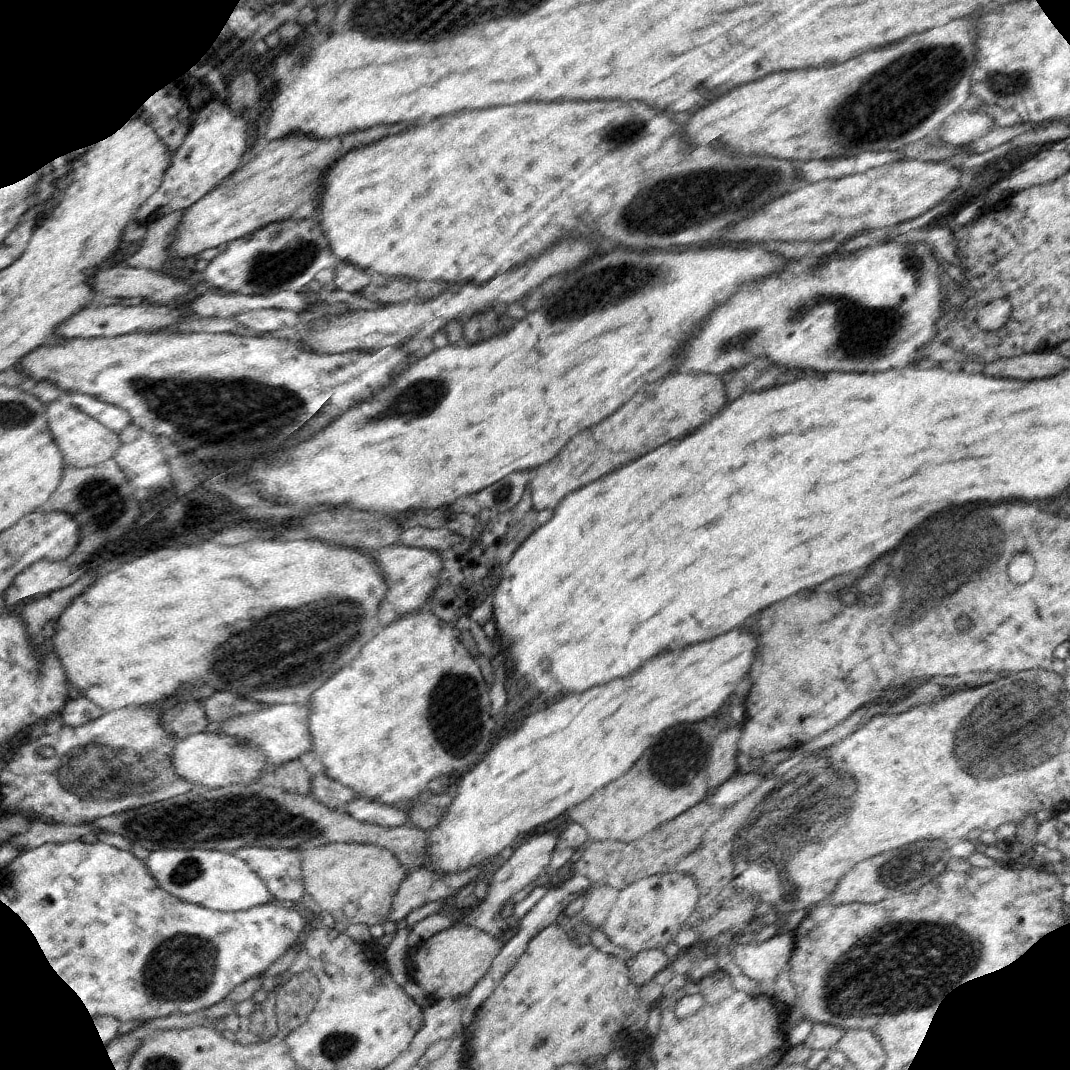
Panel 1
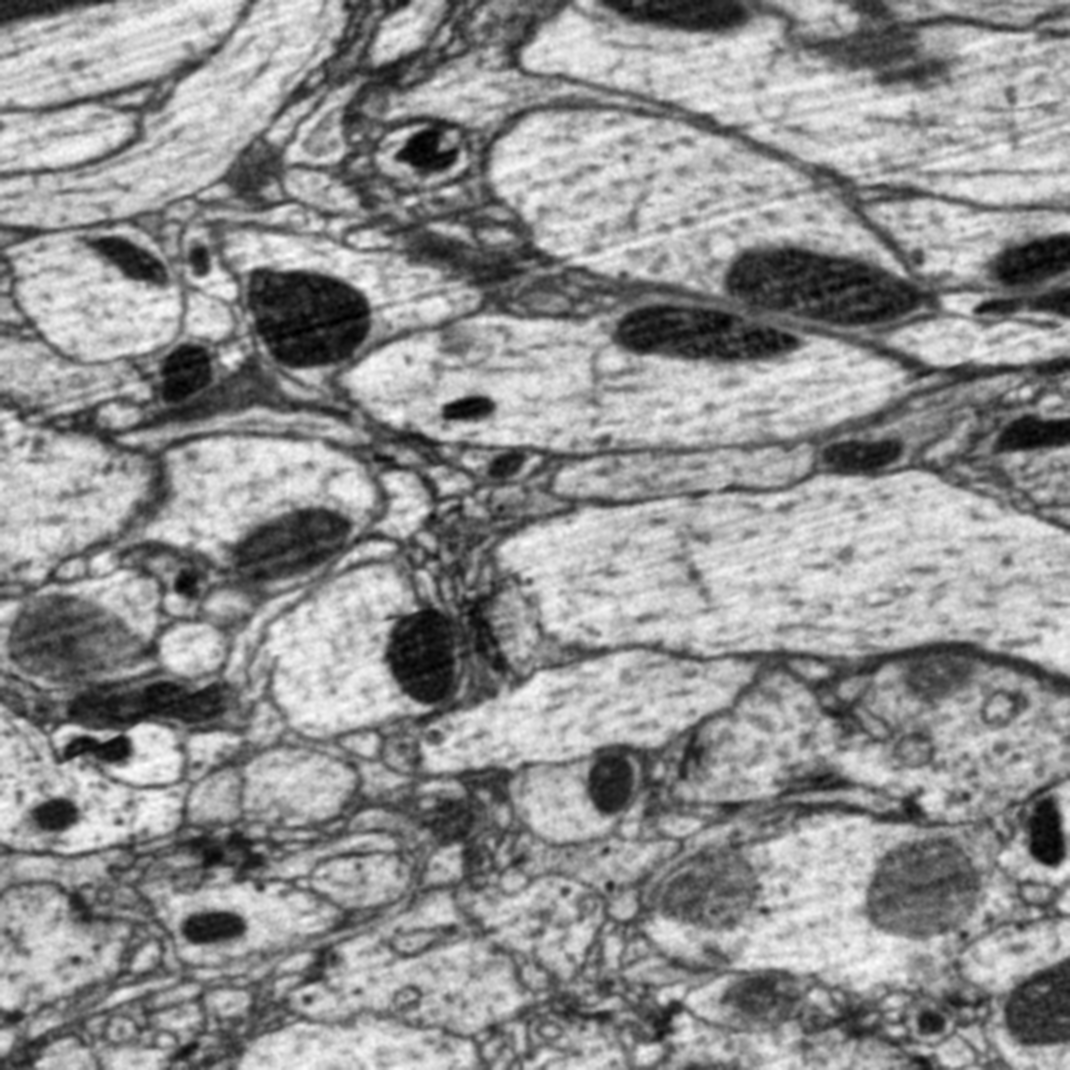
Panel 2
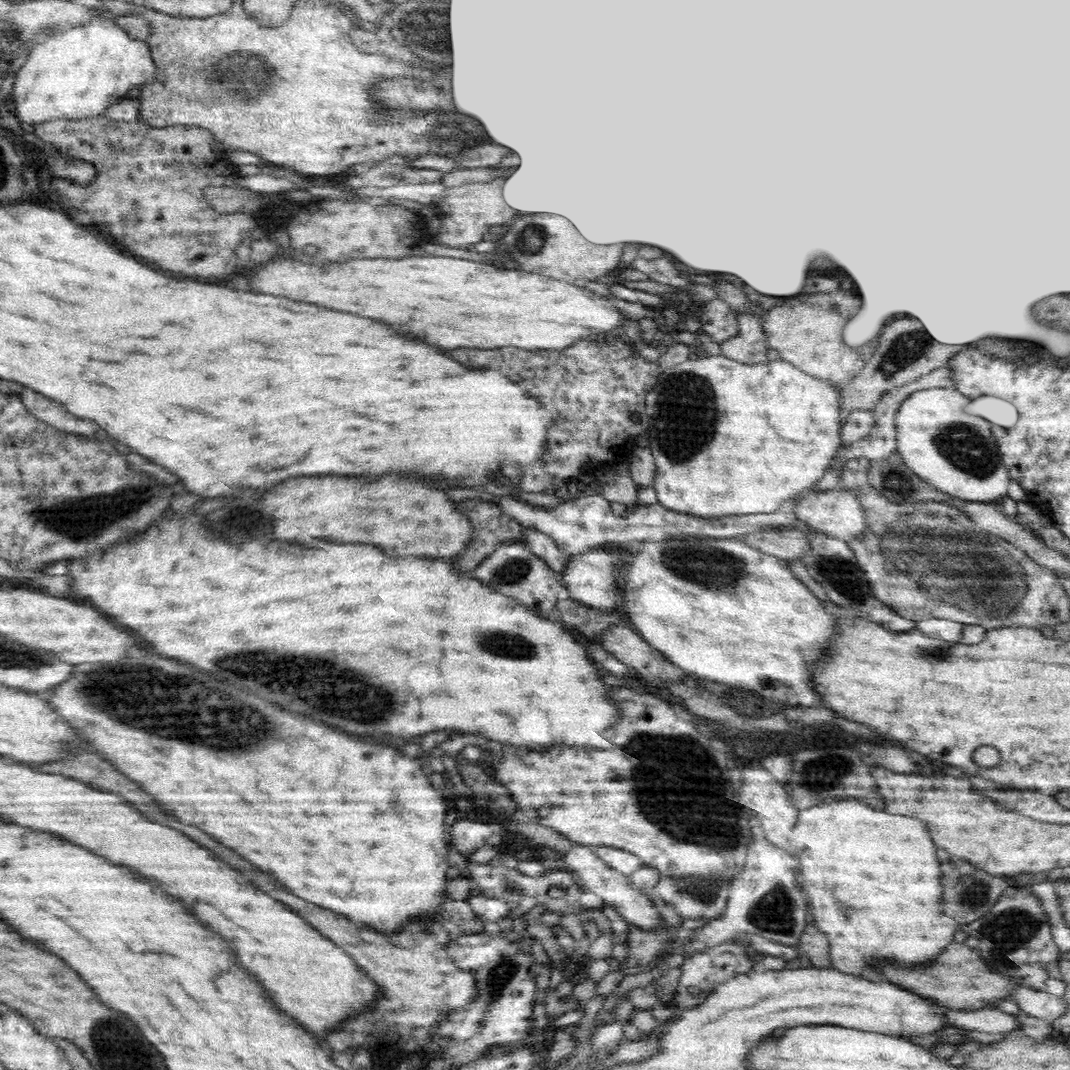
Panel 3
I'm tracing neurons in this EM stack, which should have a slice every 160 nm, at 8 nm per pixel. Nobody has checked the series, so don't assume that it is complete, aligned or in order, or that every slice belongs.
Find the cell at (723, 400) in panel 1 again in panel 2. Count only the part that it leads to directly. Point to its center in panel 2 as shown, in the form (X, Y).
(616, 479)

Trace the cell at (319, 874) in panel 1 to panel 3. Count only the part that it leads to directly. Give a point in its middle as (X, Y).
(831, 335)

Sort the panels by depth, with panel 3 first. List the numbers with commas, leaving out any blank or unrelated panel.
3, 2, 1

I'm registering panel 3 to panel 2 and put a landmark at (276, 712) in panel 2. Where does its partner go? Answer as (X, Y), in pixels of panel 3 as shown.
(829, 431)

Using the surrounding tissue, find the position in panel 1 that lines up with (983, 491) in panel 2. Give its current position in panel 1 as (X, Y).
(918, 366)

